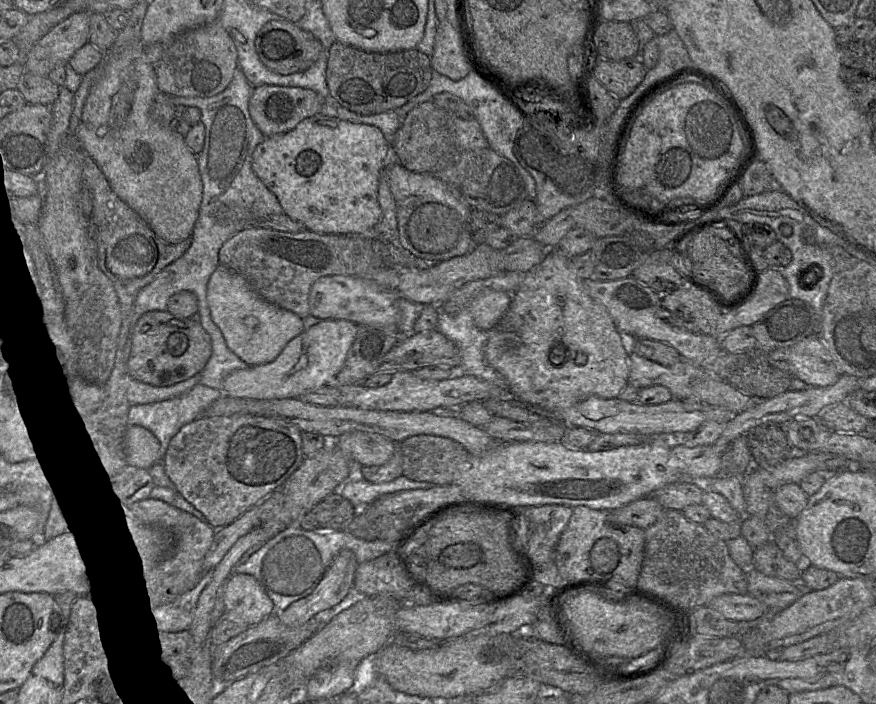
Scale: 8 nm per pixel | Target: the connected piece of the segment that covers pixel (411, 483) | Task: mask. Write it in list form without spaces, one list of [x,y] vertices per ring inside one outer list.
[[[400,476],[390,482],[375,484],[363,479],[351,479],[344,483],[336,494],[347,499],[357,509],[366,507],[380,496],[406,490],[428,489],[434,485]]]

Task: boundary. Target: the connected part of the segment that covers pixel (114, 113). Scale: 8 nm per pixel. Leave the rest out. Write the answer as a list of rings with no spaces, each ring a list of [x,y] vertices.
[[[129,19],[127,26],[116,33],[116,40],[113,46],[107,52],[103,53],[102,61],[97,66],[97,79],[92,85],[85,101],[81,122],[76,129],[76,138],[82,149],[97,163],[101,171],[106,176],[110,187],[117,196],[130,206],[139,216],[141,216],[141,218],[149,225],[152,231],[159,238],[169,243],[180,243],[192,236],[199,216],[200,205],[203,197],[203,185],[199,173],[197,155],[189,149],[185,143],[184,136],[171,130],[169,126],[162,126],[151,116],[151,109],[158,93],[161,92],[157,86],[154,69],[145,57],[145,46],[141,40],[141,30],[139,36],[136,36],[134,29],[131,26],[131,20]]]

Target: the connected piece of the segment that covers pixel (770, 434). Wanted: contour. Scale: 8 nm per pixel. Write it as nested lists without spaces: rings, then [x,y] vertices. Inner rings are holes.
[[[777,423],[757,425],[745,437],[754,461],[762,468],[775,468],[784,461],[806,454],[794,447],[784,426]]]

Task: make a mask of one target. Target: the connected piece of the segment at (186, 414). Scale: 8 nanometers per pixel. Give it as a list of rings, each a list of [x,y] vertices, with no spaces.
[[[198,384],[193,389],[169,400],[145,405],[131,405],[127,415],[127,424],[128,426],[141,426],[149,430],[158,439],[164,454],[169,442],[179,430],[202,416],[206,408],[221,397],[221,390]]]

